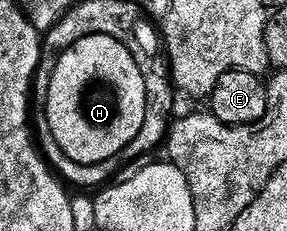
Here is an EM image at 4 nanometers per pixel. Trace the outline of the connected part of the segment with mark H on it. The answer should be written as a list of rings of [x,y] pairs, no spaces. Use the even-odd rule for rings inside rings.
[[[90,36],[89,38],[81,38],[81,42],[77,42],[69,50],[58,53],[55,69],[51,72],[51,81],[47,84],[47,128],[51,131],[51,136],[55,139],[54,147],[65,153],[69,158],[73,158],[73,162],[77,162],[80,166],[88,164],[100,164],[106,160],[113,160],[122,157],[123,151],[130,149],[136,138],[143,133],[143,127],[147,121],[147,87],[145,86],[145,73],[141,67],[140,61],[137,59],[136,53],[124,41],[113,38],[112,36]]]

